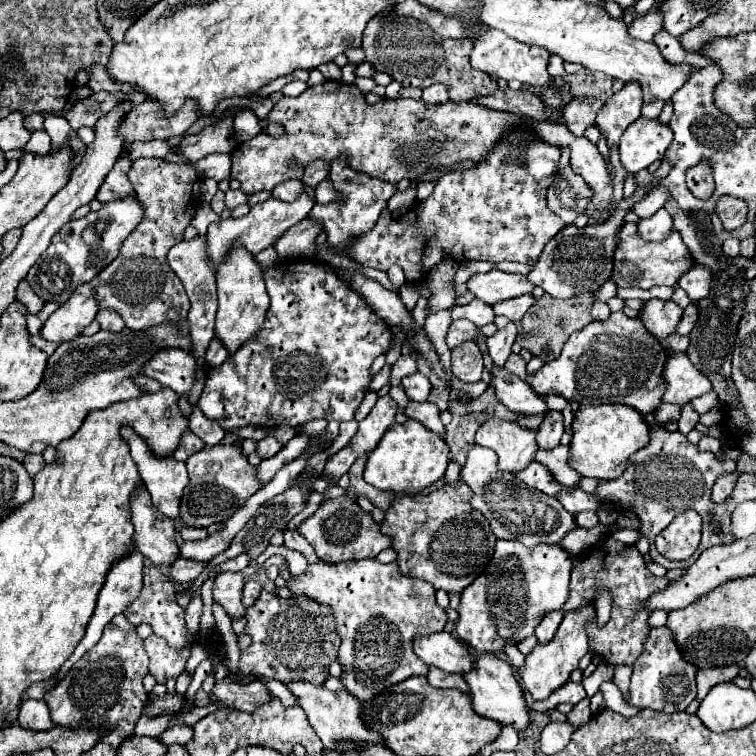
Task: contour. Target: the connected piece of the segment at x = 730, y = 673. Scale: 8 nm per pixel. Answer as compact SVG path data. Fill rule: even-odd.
M731 665L731 667L709 667L709 669L699 669L697 673L697 699L701 701L711 687L719 685L719 683L727 683L733 681L739 675L739 665Z

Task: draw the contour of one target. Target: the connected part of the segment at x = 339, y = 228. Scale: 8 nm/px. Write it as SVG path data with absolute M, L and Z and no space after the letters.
M335 159L335 163L331 163L329 177L333 181L335 191L339 193L339 199L345 199L345 201L315 205L309 217L323 225L323 231L327 233L327 243L343 251L355 237L367 233L377 223L381 211L387 207L389 197L397 191L397 185L383 183L381 179L371 179L369 175L363 175L361 171L351 171L351 167L347 167L347 159Z

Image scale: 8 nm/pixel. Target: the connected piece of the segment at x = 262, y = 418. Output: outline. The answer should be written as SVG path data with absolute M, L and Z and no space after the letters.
M285 259L277 267L263 271L271 305L263 327L255 339L247 341L221 367L207 371L207 383L199 399L199 409L217 419L225 431L235 431L245 425L299 427L311 419L349 421L365 397L371 375L369 367L375 357L385 355L393 345L393 333L383 319L379 319L365 299L337 275L337 271L321 261L293 261Z

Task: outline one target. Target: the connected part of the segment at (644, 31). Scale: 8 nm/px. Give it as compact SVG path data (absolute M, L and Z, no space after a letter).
M649 11L645 15L635 17L635 21L629 25L629 35L635 39L643 39L643 41L651 41L661 29L661 15L659 11Z

